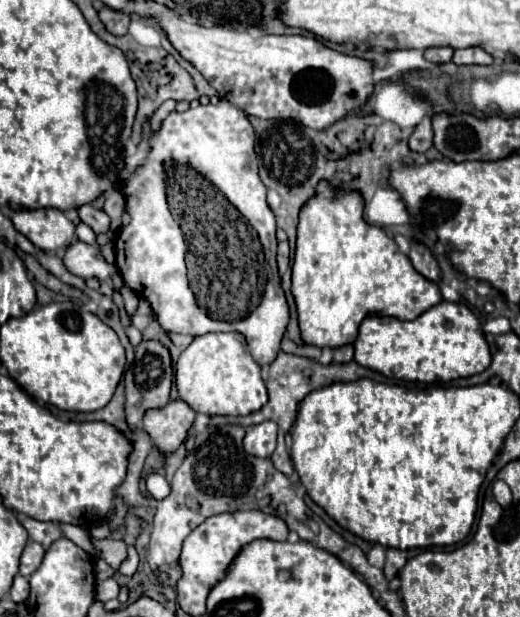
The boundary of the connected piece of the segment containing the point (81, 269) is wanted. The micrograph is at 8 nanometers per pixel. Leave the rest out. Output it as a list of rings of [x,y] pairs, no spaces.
[[[79,239],[65,247],[63,265],[67,267],[69,273],[83,277],[83,279],[97,277],[101,281],[107,281],[115,273],[115,265],[105,263],[97,245],[87,245]]]

